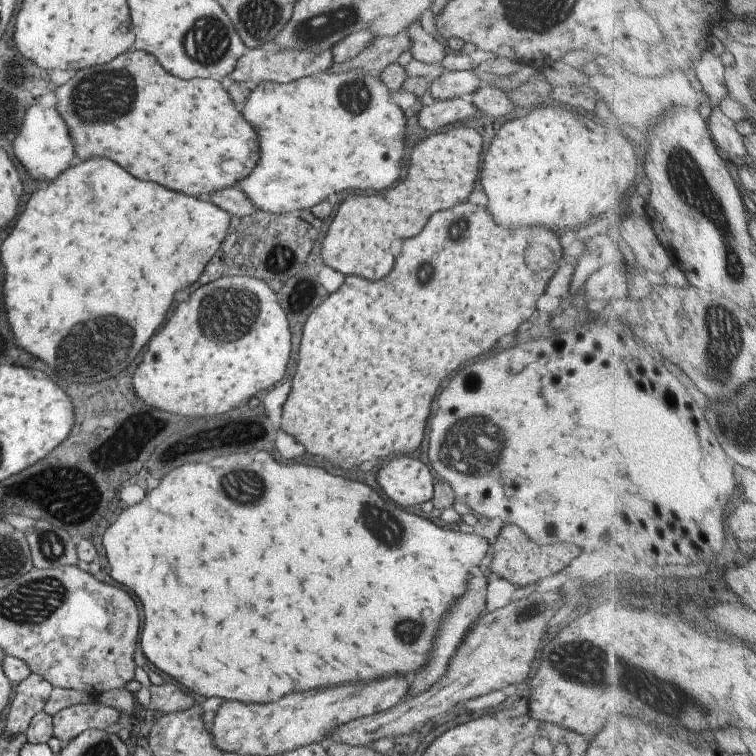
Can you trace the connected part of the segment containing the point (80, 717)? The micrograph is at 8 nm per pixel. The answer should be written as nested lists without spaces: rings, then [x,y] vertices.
[[[92,701],[65,707],[51,714],[51,718],[52,737],[67,744],[87,728],[103,730],[117,722],[118,714],[115,708]]]

